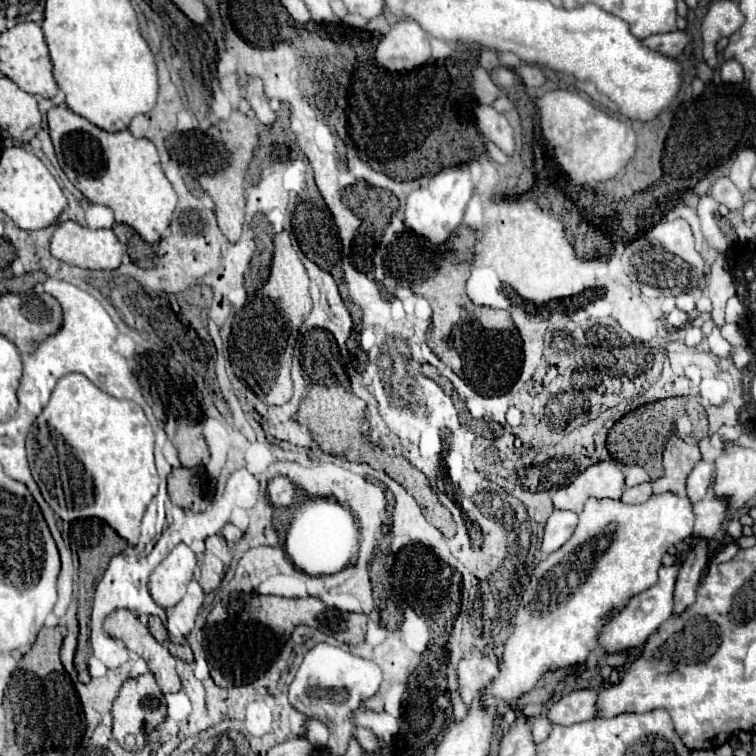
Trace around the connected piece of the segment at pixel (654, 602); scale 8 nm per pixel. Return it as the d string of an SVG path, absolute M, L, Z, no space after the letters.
M687 540L687 546L681 552L681 556L677 558L677 562L673 566L661 566L661 570L659 570L659 582L655 586L643 590L635 598L631 598L631 602L625 606L625 610L621 610L603 628L603 634L599 636L599 646L605 652L611 652L613 654L613 652L623 652L623 650L629 650L629 648L639 646L641 642L645 642L673 614L673 588L675 588L675 580L677 580L677 574L679 574L681 566L687 560L687 556L689 556L691 550L693 550L693 544L691 544L691 540Z

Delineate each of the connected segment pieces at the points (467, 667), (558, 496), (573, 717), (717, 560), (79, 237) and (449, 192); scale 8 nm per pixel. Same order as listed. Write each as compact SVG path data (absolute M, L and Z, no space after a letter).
M473 648L471 656L459 662L457 672L459 672L461 698L469 706L471 700L479 694L479 690L483 690L483 686L487 686L493 678L497 678L499 668L495 658L489 658L481 654L477 648Z
M615 460L599 462L579 474L567 488L553 494L555 510L571 510L579 514L589 498L619 500L625 488L622 465Z
M575 690L565 694L561 700L557 700L549 712L547 718L553 724L569 726L585 720L593 720L597 716L597 690Z
M733 542L733 544L729 544L729 546L725 546L717 556L713 556L709 559L708 565L711 564L721 564L721 562L727 562L727 560L731 560L735 554L739 552L739 548L737 548L737 544Z
M61 222L55 226L55 232L51 236L51 254L59 258L61 262L89 268L89 270L113 270L121 264L121 258L125 254L123 244L117 240L113 230L89 230L83 228L77 222Z
M469 164L445 168L435 176L427 176L427 178L423 178L421 188L411 192L409 198L407 198L405 226L409 230L413 230L415 234L427 238L431 244L439 246L439 244L447 242L451 232L457 230L457 226L461 224L463 212L467 208L467 202L469 202L471 194L473 194L473 186L471 186Z

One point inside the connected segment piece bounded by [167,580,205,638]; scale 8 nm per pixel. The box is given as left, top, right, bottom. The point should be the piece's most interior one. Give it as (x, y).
(180, 619)

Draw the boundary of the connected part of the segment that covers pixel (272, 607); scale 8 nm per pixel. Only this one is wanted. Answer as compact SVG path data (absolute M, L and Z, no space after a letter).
M235 594L221 600L203 628L207 636L207 662L211 678L217 686L241 686L255 682L279 656L291 630L299 624L309 624L339 642L357 646L365 640L365 614L343 614L339 610L327 608L319 598L295 598L287 600L281 596L261 596L261 594Z

